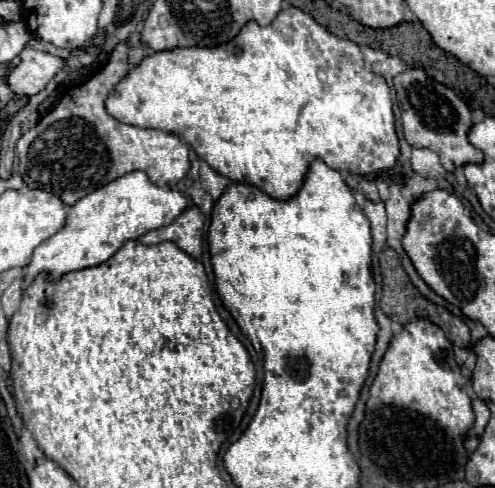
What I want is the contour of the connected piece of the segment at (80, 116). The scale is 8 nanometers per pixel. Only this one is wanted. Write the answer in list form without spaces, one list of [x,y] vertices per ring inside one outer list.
[[[121,43],[101,73],[69,91],[53,111],[19,139],[19,175],[29,189],[51,191],[61,197],[65,205],[73,205],[91,191],[131,171],[147,173],[151,183],[159,187],[173,187],[187,175],[189,147],[177,135],[125,125],[107,113],[105,101],[115,85],[127,77],[129,69],[127,45]]]

